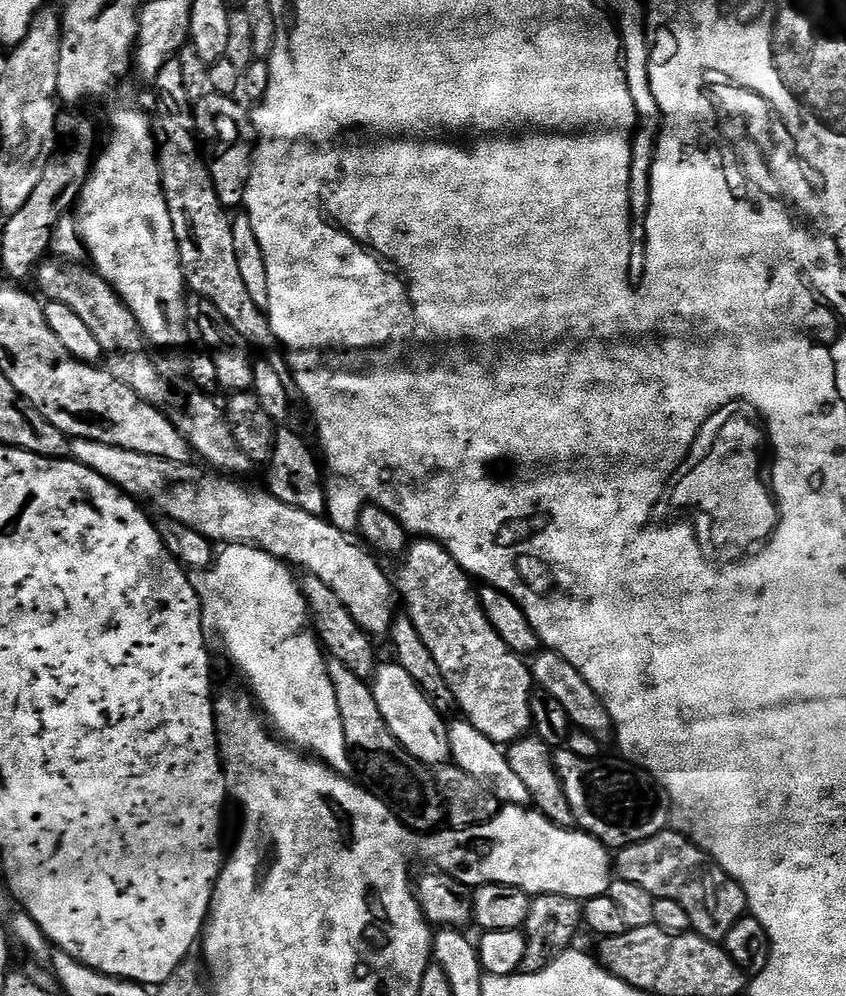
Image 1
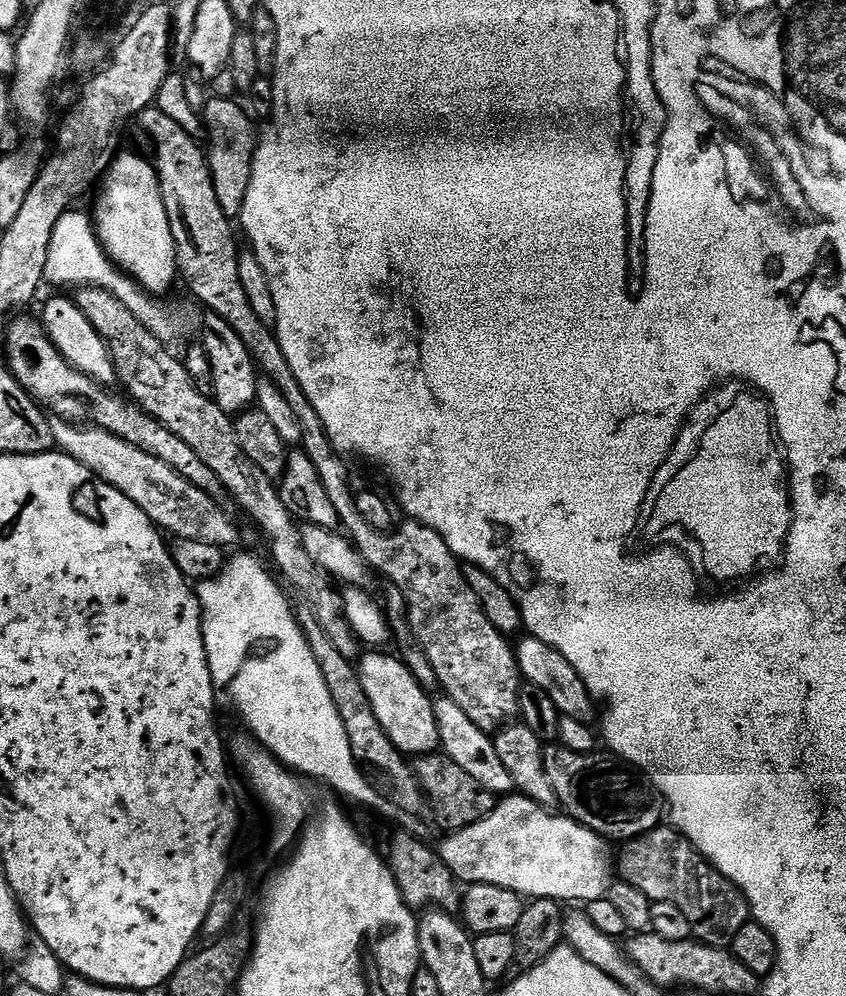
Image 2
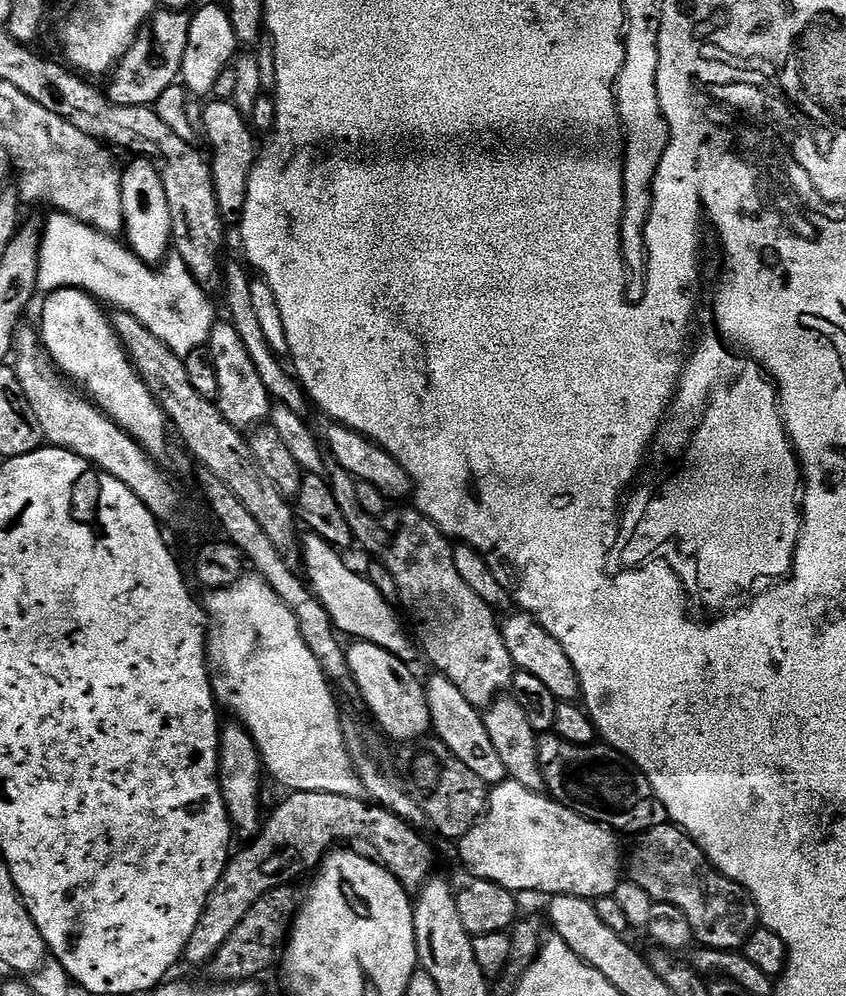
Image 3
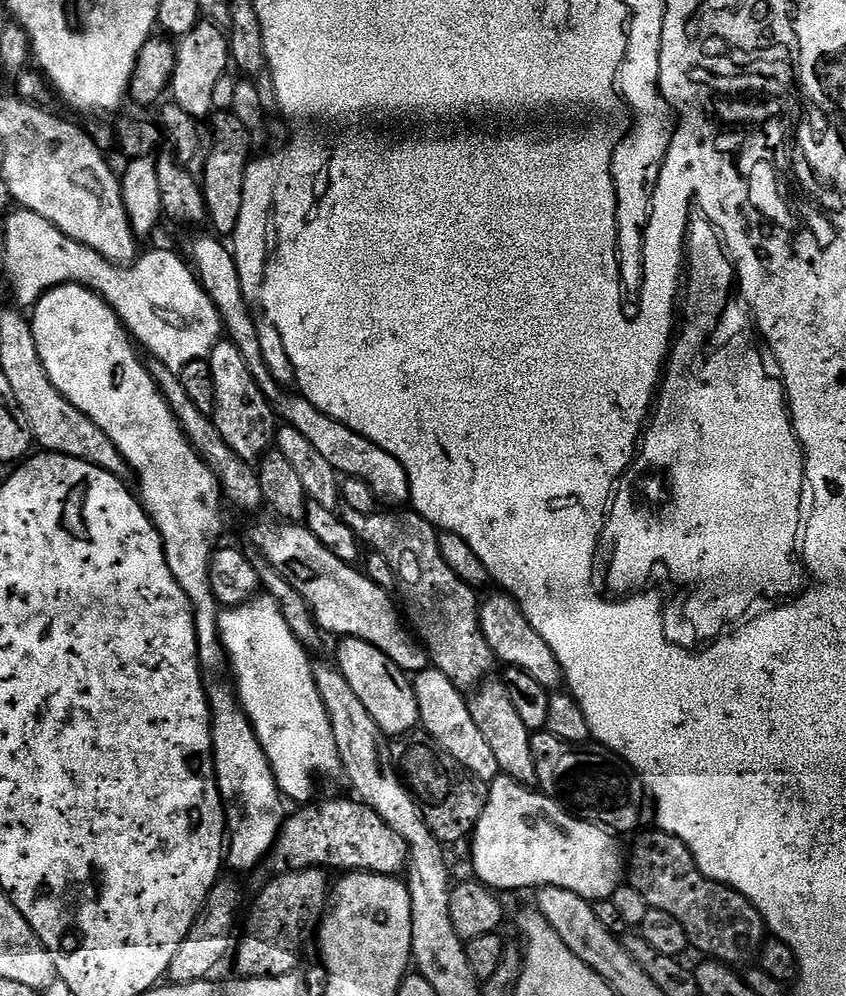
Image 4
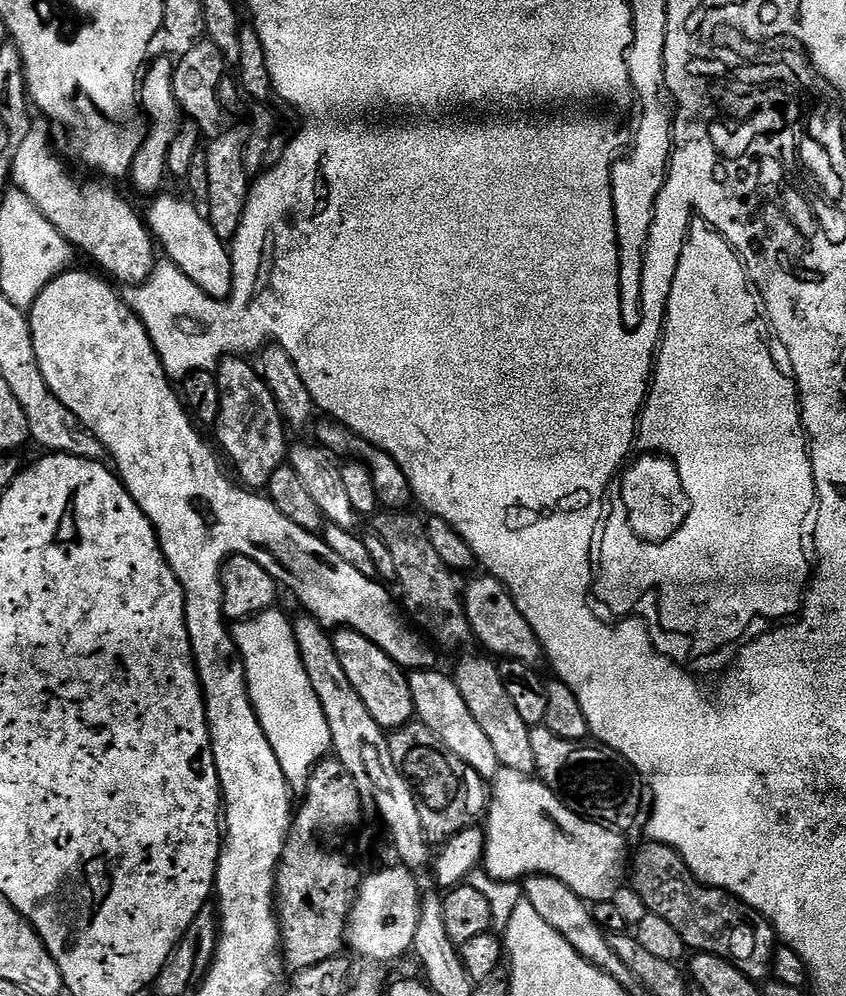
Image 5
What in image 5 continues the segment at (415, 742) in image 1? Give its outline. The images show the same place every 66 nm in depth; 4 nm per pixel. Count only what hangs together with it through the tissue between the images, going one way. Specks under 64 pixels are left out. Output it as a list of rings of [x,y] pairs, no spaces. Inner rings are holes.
[[[351,630],[337,631],[332,636],[332,645],[338,654],[338,662],[342,662],[342,670],[346,670],[346,678],[350,678],[354,690],[358,690],[358,698],[362,698],[362,702],[366,702],[366,710],[374,714],[374,722],[378,722],[385,730],[395,730],[403,728],[413,719],[416,707],[410,698],[410,686],[405,669],[398,667],[381,648],[374,646],[374,642],[370,642],[362,634]]]

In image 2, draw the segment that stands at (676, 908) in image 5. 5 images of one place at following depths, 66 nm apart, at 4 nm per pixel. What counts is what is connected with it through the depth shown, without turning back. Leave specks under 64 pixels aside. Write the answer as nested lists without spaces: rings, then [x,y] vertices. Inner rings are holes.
[[[661,826],[627,841],[618,852],[618,876],[646,894],[653,904],[670,902],[690,921],[692,934],[711,948],[728,948],[734,934],[750,922],[748,900],[740,887],[727,880],[675,827]]]

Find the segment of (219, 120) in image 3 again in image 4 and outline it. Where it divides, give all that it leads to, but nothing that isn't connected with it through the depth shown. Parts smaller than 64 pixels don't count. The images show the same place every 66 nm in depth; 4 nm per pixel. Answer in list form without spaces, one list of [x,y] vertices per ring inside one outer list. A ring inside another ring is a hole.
[[[217,111],[211,117],[210,125],[215,136],[215,144],[202,177],[202,187],[208,207],[207,223],[212,224],[213,233],[228,238],[241,227],[242,190],[246,182],[250,157],[253,155],[251,152],[254,136],[253,133],[248,132],[246,125],[240,123],[232,111]]]

